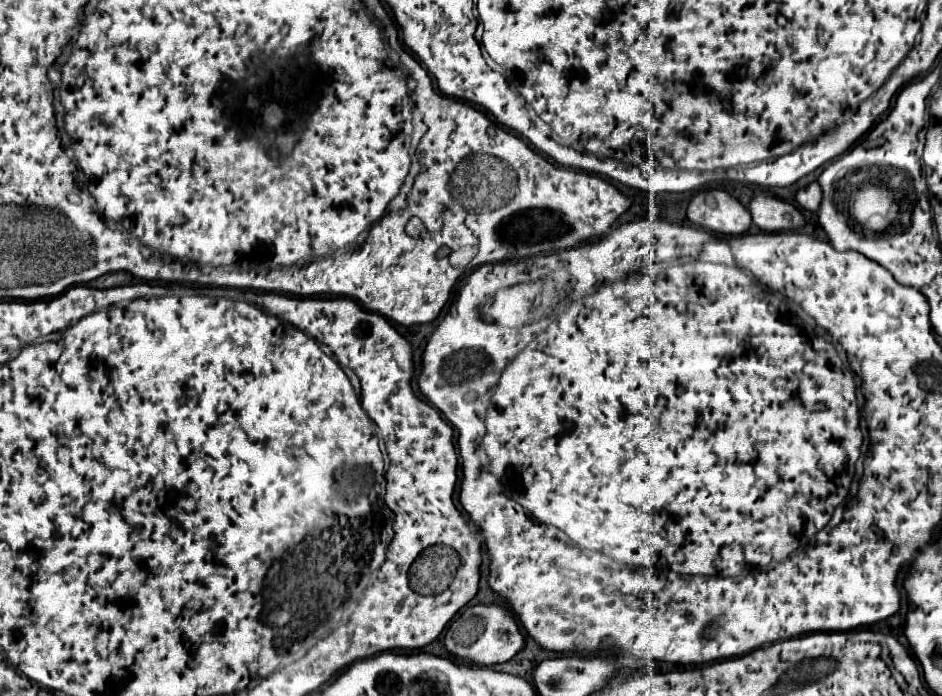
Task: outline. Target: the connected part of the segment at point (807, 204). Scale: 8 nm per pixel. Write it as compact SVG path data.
M811 182L807 188L797 192L795 200L799 202L801 208L815 212L819 208L819 204L821 204L821 186L817 182Z

